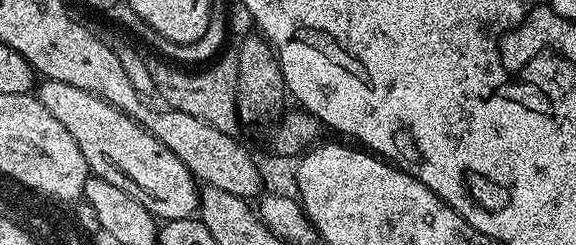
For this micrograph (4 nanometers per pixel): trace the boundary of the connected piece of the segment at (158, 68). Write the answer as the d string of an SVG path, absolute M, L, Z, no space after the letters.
M221 56L219 60L207 67L197 68L195 70L197 73L187 73L189 71L187 68L177 67L164 59L149 60L148 70L150 76L154 78L156 93L165 101L163 104L167 108L186 111L186 115L194 115L194 119L202 119L202 123L210 123L210 127L218 127L218 131L235 134L236 125L238 126L236 61L231 56L223 57Z

